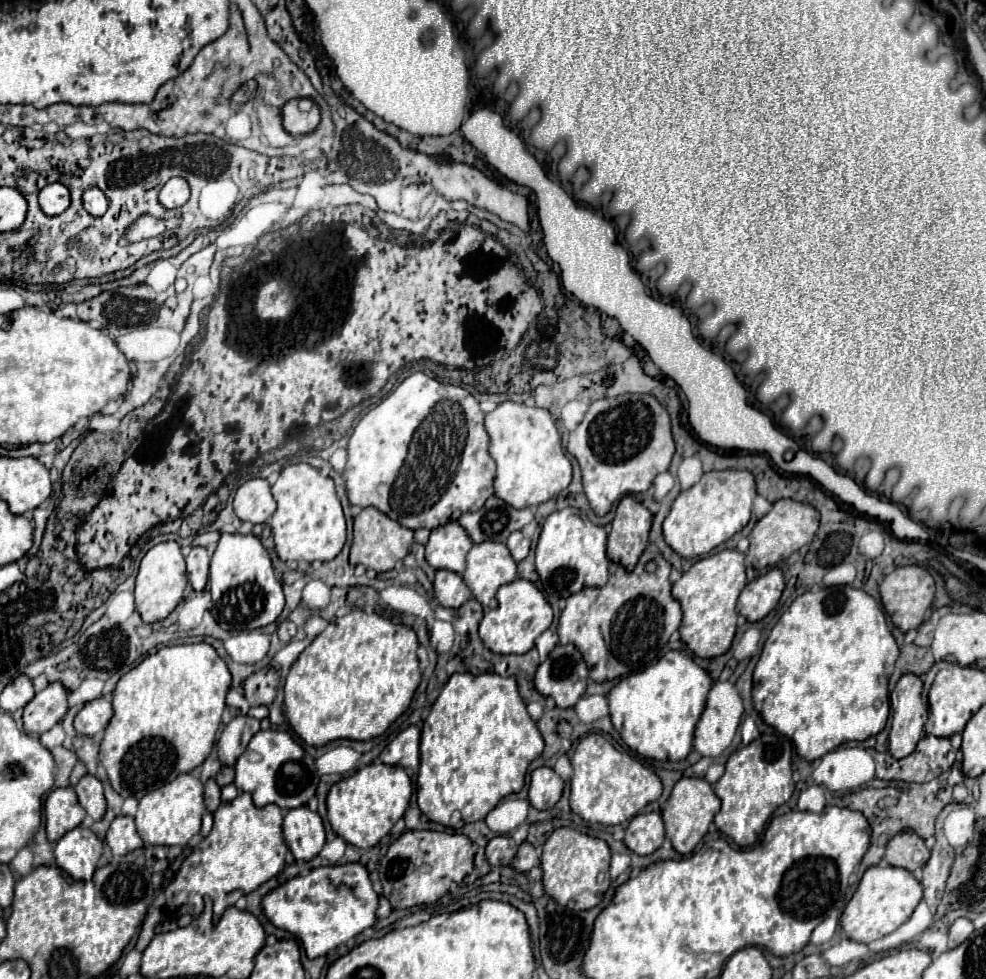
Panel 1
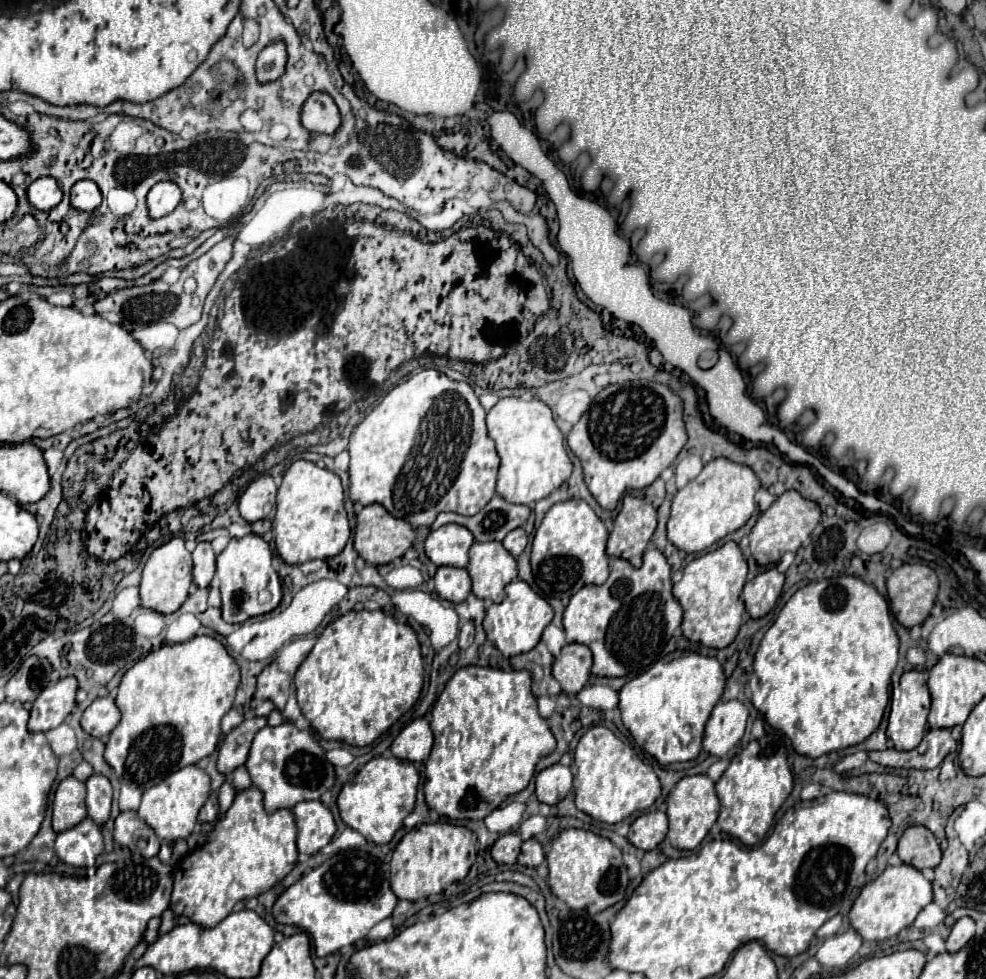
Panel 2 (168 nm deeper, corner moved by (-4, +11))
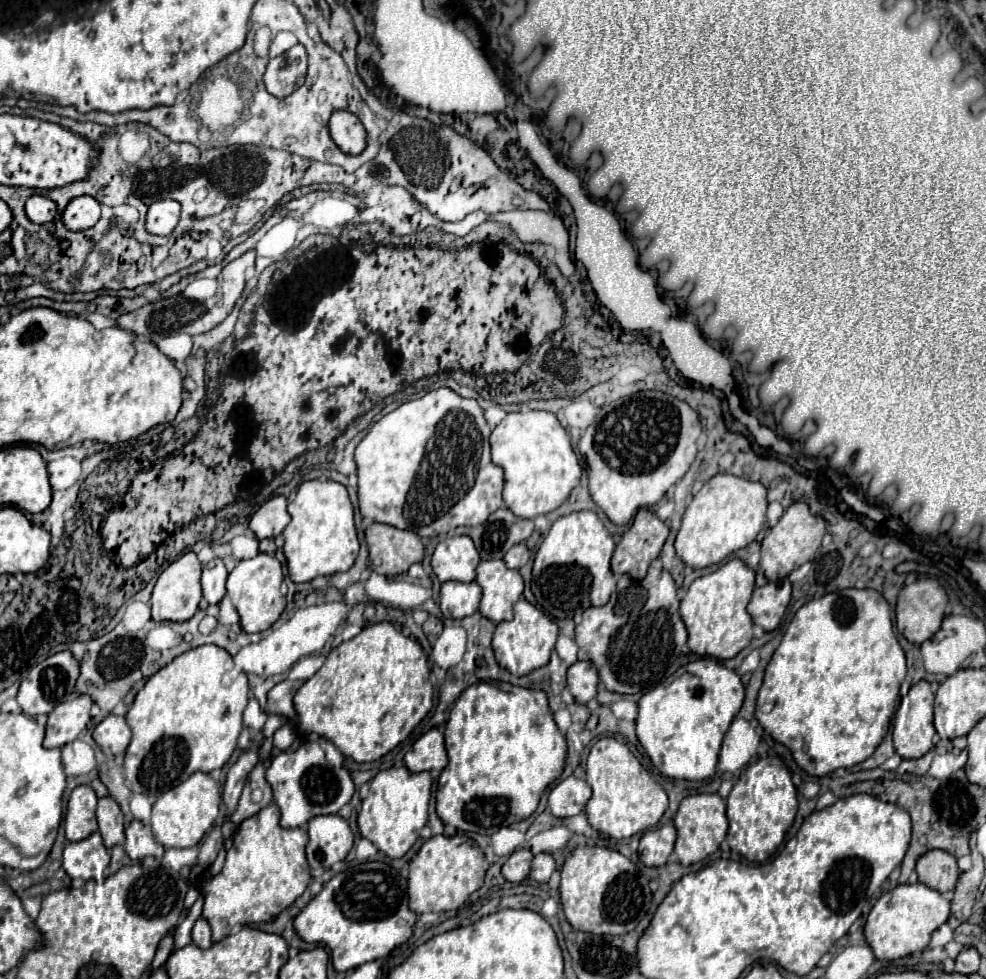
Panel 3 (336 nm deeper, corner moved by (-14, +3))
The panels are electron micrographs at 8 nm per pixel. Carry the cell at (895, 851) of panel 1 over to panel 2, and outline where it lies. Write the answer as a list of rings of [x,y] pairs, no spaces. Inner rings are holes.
[[[912,825],[904,831],[904,835],[898,841],[898,857],[906,863],[912,865],[914,869],[926,869],[926,867],[936,867],[942,859],[942,849],[936,841],[936,837],[920,825]]]

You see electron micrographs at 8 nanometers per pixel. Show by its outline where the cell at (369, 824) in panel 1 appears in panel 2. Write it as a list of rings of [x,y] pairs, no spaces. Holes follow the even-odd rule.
[[[374,757],[340,791],[340,817],[348,827],[362,833],[368,841],[374,841],[376,845],[386,845],[402,827],[406,815],[412,813],[418,783],[420,775],[410,761],[400,761],[396,757]]]

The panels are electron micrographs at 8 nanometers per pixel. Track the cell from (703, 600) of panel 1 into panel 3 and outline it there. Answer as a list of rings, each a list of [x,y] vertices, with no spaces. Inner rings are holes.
[[[730,559],[718,571],[698,577],[680,603],[680,615],[688,629],[688,647],[698,655],[716,659],[736,657],[752,639],[748,601],[754,591],[754,571],[742,559]]]

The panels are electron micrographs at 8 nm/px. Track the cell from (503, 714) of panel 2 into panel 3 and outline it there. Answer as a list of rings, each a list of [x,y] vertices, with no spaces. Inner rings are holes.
[[[478,681],[462,691],[446,721],[444,739],[448,765],[438,779],[436,813],[442,823],[464,833],[492,835],[498,827],[530,817],[536,811],[544,789],[560,777],[566,761],[566,739],[552,719],[546,693],[502,681]]]

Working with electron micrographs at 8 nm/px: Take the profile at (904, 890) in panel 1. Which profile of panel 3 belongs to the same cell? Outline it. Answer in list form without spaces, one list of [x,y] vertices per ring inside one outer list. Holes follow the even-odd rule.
[[[906,883],[884,893],[872,907],[866,917],[864,937],[872,947],[876,959],[894,961],[916,951],[926,949],[930,941],[930,933],[938,929],[950,915],[950,903],[942,897],[942,893],[926,887],[924,883]]]

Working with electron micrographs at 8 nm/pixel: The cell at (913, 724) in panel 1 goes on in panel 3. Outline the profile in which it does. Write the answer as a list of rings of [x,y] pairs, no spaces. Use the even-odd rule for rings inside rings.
[[[928,681],[910,687],[893,720],[893,745],[902,759],[918,759],[934,747],[934,693]]]

